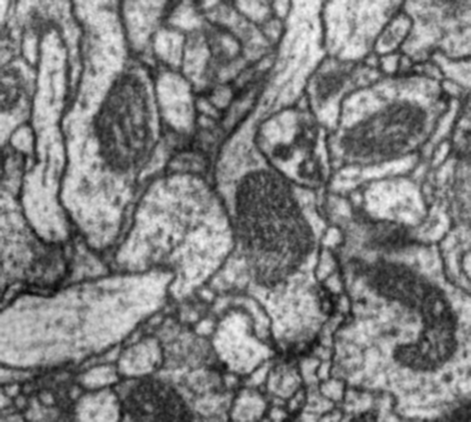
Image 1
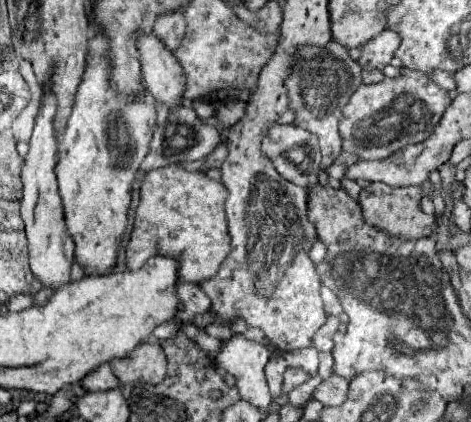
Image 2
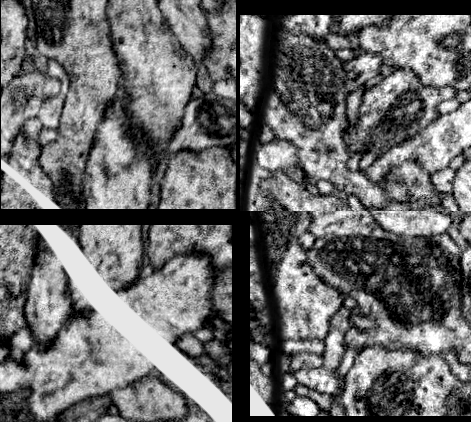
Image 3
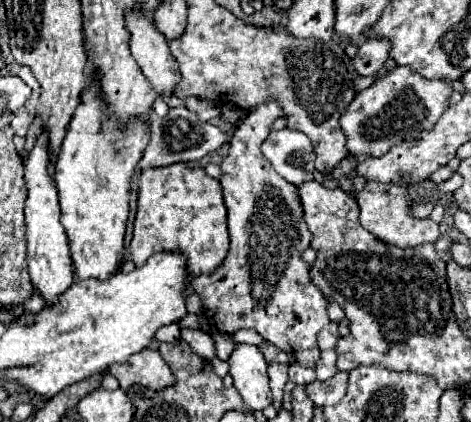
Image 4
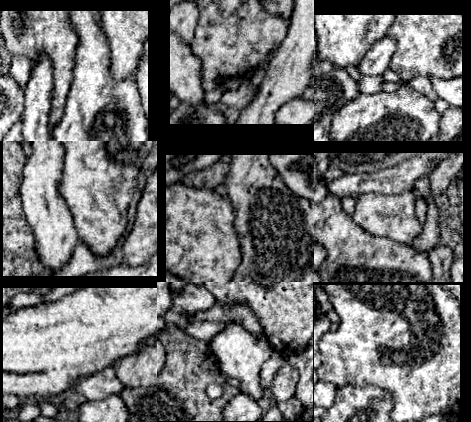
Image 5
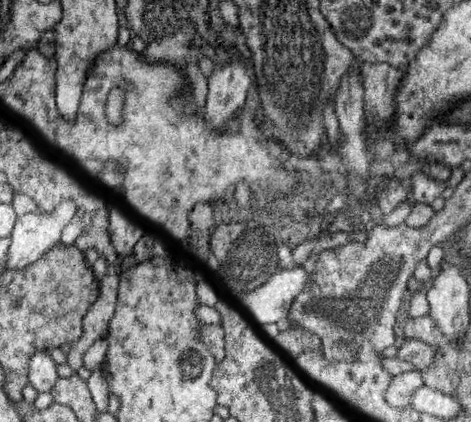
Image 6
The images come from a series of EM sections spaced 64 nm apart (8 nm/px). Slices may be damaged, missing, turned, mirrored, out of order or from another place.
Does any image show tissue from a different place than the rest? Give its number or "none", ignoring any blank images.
6

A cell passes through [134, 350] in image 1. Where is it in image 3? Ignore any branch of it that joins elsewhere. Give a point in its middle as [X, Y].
[150, 400]

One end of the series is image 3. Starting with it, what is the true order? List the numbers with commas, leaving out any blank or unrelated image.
3, 4, 2, 5, 1

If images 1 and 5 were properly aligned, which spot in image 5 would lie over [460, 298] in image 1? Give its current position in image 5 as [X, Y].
[449, 302]

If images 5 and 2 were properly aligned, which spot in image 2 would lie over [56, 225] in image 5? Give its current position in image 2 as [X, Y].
[54, 230]

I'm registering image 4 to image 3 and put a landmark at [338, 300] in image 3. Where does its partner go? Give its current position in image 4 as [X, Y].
[332, 317]

